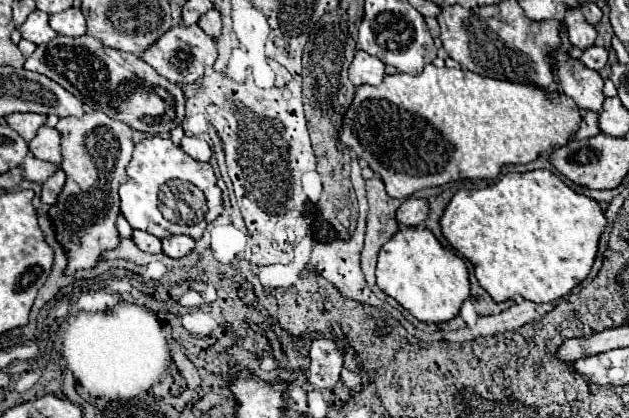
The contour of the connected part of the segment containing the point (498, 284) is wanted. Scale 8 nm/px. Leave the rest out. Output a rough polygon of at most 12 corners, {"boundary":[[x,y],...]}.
{"boundary":[[552,170],[458,190],[440,220],[494,302],[592,270],[606,216]]}

